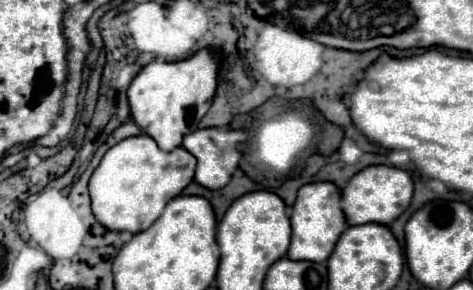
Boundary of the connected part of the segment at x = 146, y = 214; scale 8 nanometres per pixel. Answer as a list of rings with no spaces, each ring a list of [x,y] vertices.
[[[144,133],[122,139],[106,151],[94,171],[94,177],[90,179],[94,217],[98,217],[106,229],[140,233],[162,215],[170,199],[184,191],[184,187],[194,179],[194,169],[196,157],[184,147],[162,151],[158,143]]]

